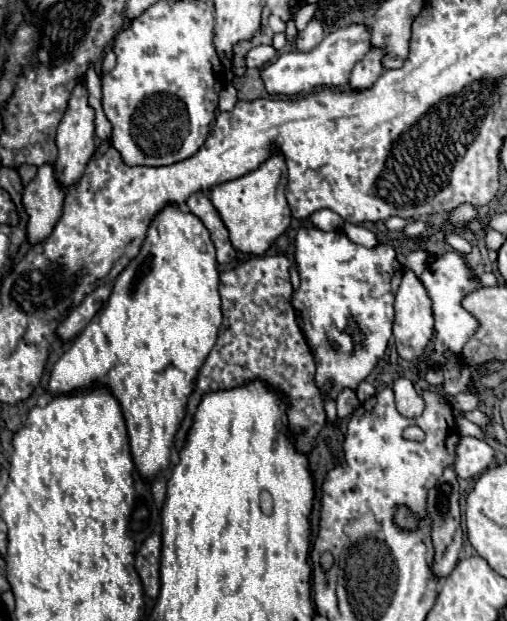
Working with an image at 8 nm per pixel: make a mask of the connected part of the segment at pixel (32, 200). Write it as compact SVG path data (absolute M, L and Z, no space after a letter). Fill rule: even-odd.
M53 164L39 166L37 176L25 186L23 204L29 214L27 236L31 244L39 244L51 234L59 214L63 212L65 190L55 178Z

